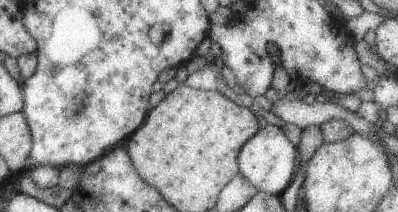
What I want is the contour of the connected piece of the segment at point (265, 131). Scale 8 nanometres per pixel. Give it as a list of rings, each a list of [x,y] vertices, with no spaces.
[[[266,124],[240,147],[237,156],[238,170],[257,191],[271,195],[281,195],[290,185],[297,168],[297,147],[288,140],[279,127]]]

